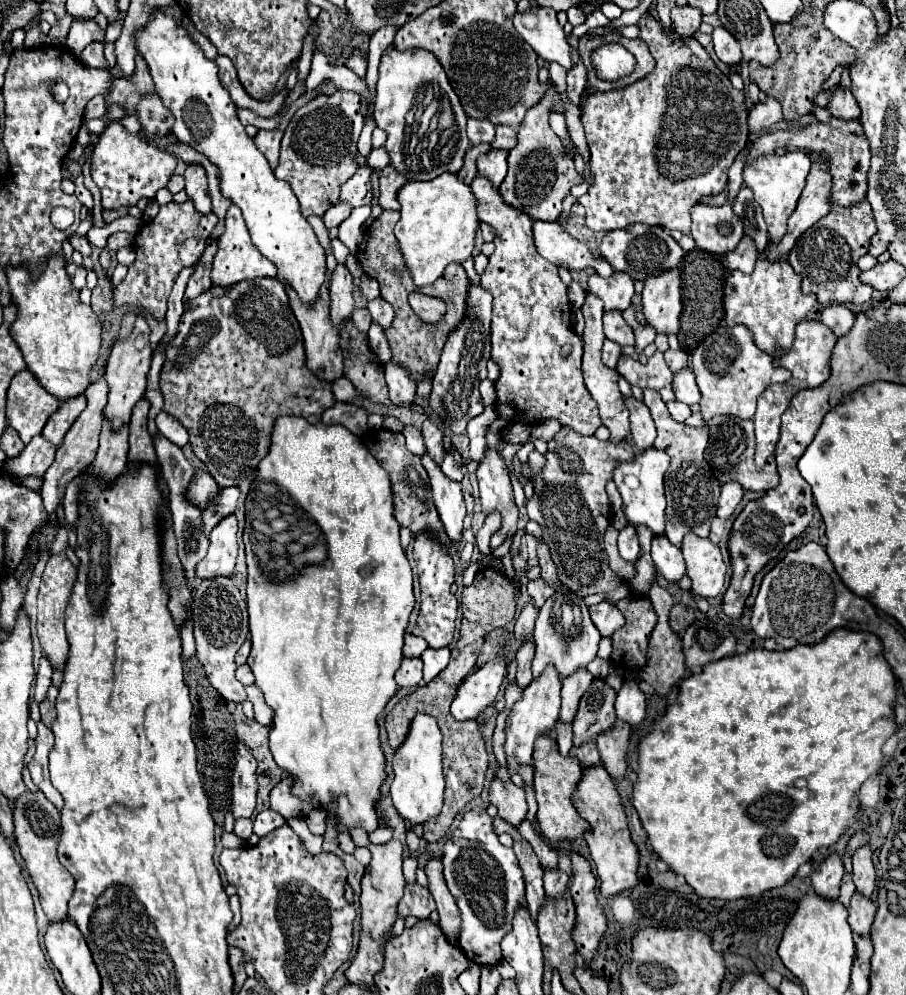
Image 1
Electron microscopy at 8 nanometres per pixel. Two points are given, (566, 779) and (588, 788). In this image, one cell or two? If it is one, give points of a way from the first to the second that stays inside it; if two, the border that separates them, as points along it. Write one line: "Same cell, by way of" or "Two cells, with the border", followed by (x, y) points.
Two cells, with the border (584, 769), (582, 780), (580, 780), (574, 792), (573, 805), (576, 806), (582, 818), (590, 823), (591, 831), (586, 834), (585, 838)

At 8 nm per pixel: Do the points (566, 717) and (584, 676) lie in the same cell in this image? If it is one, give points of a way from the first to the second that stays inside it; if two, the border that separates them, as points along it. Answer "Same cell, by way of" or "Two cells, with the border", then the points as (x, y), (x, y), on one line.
Same cell, by way of (580, 690)

